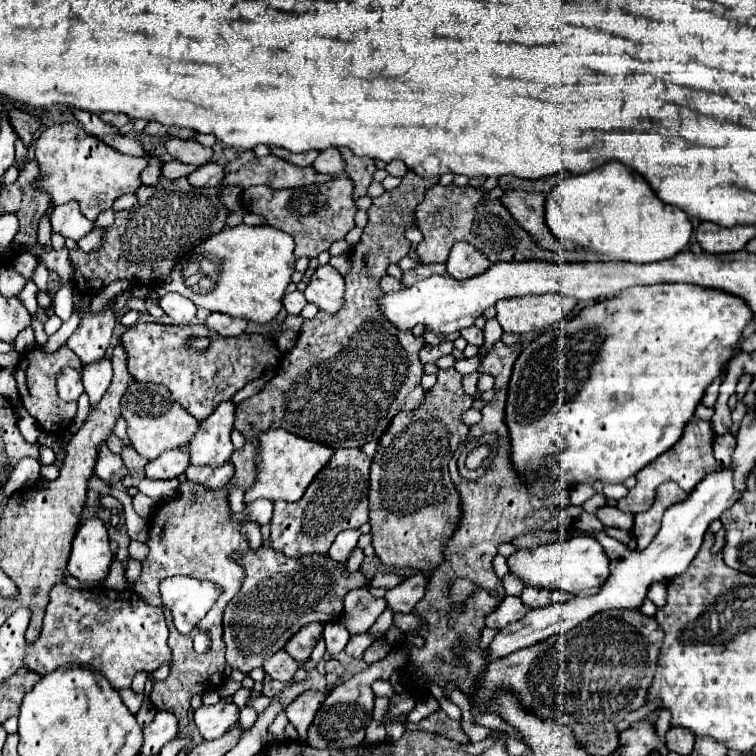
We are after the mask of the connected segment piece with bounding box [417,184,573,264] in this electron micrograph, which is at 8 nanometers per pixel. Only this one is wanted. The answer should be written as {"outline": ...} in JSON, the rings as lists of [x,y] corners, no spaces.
{"outline":[[[455,184],[449,186],[433,186],[427,190],[425,200],[417,206],[417,226],[423,232],[423,242],[417,246],[417,258],[421,264],[429,262],[447,262],[447,254],[451,246],[459,240],[471,242],[481,254],[489,258],[489,262],[523,262],[523,260],[541,260],[541,262],[553,262],[553,264],[569,264],[573,260],[553,254],[547,250],[541,250],[535,240],[517,224],[513,222],[513,216],[501,206],[499,200],[495,202],[483,202],[485,194],[479,188],[459,188]]]}

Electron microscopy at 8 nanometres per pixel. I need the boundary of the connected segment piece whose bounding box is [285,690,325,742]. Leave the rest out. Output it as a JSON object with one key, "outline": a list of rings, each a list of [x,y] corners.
{"outline":[[[307,690],[287,706],[285,714],[287,714],[289,722],[295,726],[295,730],[299,732],[299,742],[307,742],[307,730],[315,718],[317,710],[321,708],[323,700],[325,700],[323,692]]]}

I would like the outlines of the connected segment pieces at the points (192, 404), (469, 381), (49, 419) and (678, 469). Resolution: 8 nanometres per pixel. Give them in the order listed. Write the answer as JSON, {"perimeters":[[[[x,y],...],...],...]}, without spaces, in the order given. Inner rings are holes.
{"perimeters":[[[[137,322],[121,336],[121,344],[129,354],[129,372],[133,378],[167,386],[175,402],[197,420],[211,416],[221,400],[229,400],[247,382],[261,378],[267,368],[275,368],[281,360],[281,352],[269,336],[241,334],[239,338],[223,338],[203,324],[167,326],[157,322]],[[203,336],[211,336],[211,344],[205,352],[197,352],[187,344],[189,338]]],[[[474,372],[472,374],[468,374],[463,376],[462,384],[464,391],[475,398],[477,394],[479,394],[479,390],[477,388],[478,379],[480,377],[479,372]]],[[[67,346],[59,348],[55,354],[45,354],[39,348],[29,350],[29,352],[25,352],[21,356],[19,366],[15,368],[15,380],[17,380],[17,388],[19,388],[19,396],[23,400],[23,406],[37,420],[39,428],[49,432],[49,434],[65,432],[69,428],[69,424],[73,422],[75,412],[77,412],[77,404],[75,402],[61,402],[61,398],[57,398],[55,376],[57,376],[57,372],[61,368],[65,367],[73,367],[78,370],[82,367],[81,360]]],[[[693,416],[693,422],[689,422],[685,426],[681,440],[671,450],[663,452],[655,462],[647,464],[637,474],[637,486],[633,490],[629,490],[629,494],[617,502],[617,508],[623,512],[631,512],[631,514],[639,514],[639,512],[649,510],[653,500],[655,500],[657,486],[663,482],[669,482],[669,480],[677,482],[683,490],[691,492],[705,478],[705,468],[713,470],[717,466],[717,462],[713,458],[713,438],[715,438],[715,434],[711,428],[711,420],[701,420],[701,418]]]]}

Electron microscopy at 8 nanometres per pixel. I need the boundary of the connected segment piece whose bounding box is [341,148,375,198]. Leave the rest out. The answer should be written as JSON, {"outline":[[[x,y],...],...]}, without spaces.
{"outline":[[[341,148],[341,156],[345,160],[345,174],[353,180],[353,198],[365,196],[367,188],[373,180],[375,162],[371,158],[359,158],[349,148]]]}

